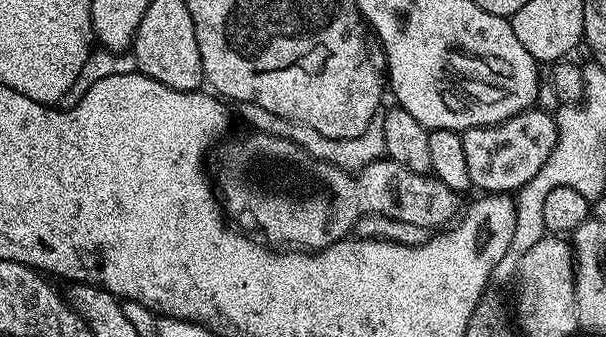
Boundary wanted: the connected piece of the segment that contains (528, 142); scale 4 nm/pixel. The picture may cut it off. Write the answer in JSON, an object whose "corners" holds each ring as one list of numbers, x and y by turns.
{"corners":[[527,108,498,124,467,128,461,133,474,189,482,188,485,194,513,194,543,170,543,162,557,144,557,121,539,108]]}

